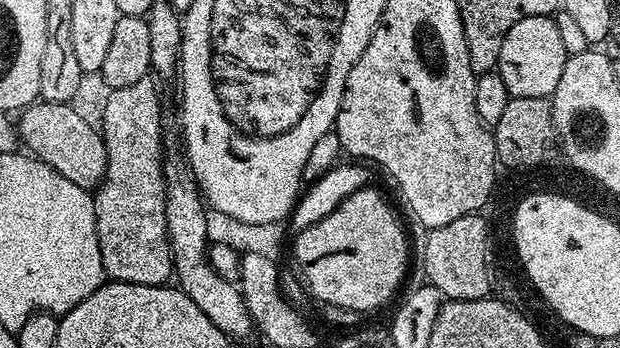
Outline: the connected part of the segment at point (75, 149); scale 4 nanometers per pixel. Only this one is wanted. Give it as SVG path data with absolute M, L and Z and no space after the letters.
M39 100L35 104L27 105L25 109L21 110L19 117L22 118L17 118L16 121L18 139L24 146L27 154L33 155L37 160L43 161L48 167L52 167L60 175L64 175L64 179L76 183L76 187L87 191L94 191L101 185L106 171L106 145L102 142L101 132L99 132L95 126L93 129L93 127L90 126L89 119L81 117L81 115L73 109L74 107L75 106L70 103L44 100Z

